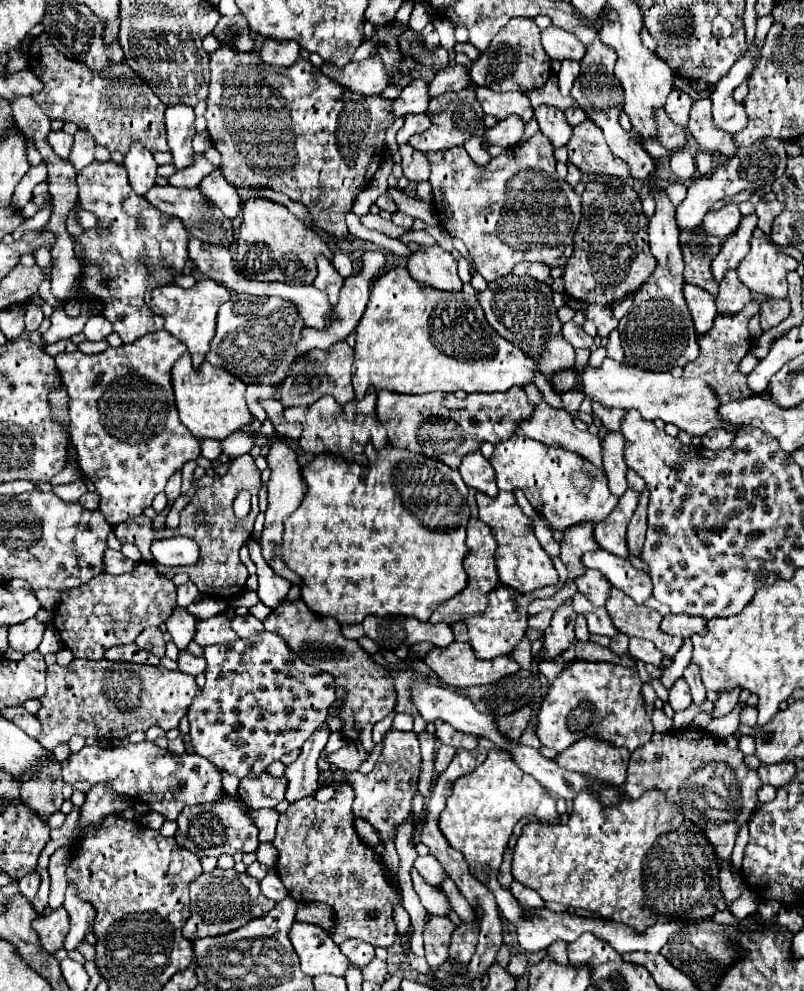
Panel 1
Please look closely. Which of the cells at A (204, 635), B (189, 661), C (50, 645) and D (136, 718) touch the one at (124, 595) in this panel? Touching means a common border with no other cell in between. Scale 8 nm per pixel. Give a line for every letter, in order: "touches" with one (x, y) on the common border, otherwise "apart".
A: apart
B: apart
C: touches (58, 634)
D: touches (88, 658)

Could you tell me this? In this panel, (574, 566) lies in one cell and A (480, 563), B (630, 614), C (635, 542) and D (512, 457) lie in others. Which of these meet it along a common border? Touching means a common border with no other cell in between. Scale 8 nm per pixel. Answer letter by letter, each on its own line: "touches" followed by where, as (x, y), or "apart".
A: apart
B: apart
C: apart
D: touches (579, 523)

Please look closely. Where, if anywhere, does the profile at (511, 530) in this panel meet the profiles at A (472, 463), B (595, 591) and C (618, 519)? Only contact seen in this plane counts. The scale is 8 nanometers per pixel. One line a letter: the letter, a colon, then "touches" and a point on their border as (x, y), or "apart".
A: touches (488, 494)
B: apart
C: apart

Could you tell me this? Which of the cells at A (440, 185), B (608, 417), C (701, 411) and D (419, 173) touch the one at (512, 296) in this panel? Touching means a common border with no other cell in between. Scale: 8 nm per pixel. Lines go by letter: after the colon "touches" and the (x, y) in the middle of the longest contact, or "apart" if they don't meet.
A: touches (500, 277)
B: apart
C: touches (560, 369)
D: apart

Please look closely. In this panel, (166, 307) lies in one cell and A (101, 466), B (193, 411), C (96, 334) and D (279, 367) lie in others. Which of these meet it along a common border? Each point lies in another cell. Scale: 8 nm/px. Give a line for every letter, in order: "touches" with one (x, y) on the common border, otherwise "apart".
A: touches (175, 337)
B: touches (192, 361)
C: apart
D: touches (215, 324)

